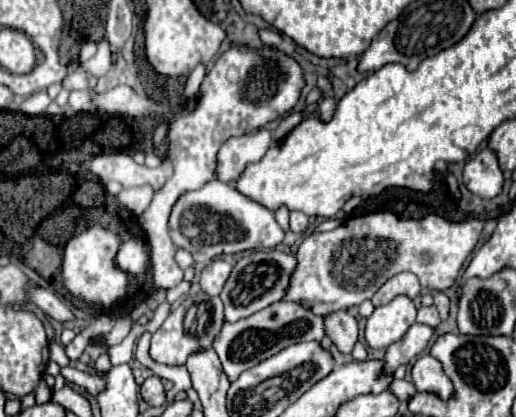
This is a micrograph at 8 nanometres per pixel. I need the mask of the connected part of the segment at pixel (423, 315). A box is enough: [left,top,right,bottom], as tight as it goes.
[418,306,440,326]

